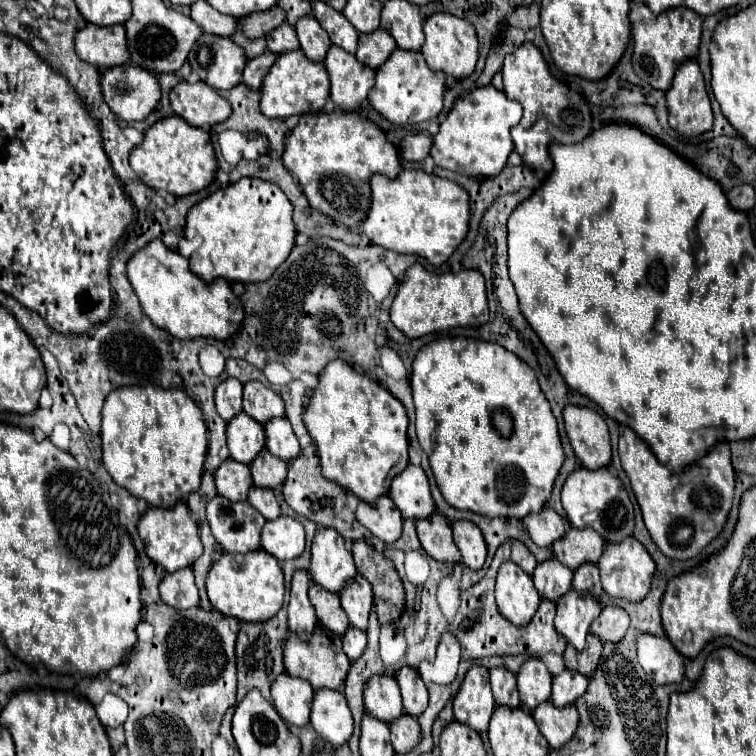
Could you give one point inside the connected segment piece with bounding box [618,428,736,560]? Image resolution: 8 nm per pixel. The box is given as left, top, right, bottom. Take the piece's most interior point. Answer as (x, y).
(682, 519)

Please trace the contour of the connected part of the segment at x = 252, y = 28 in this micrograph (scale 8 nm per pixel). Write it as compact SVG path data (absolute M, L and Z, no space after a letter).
M274 6L270 12L256 12L242 18L240 26L248 38L260 38L284 22L286 22L286 12L280 6Z

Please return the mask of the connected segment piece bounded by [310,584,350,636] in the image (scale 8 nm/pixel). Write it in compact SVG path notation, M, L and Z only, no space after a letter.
M312 584L310 586L310 600L316 608L316 616L322 626L330 628L334 634L340 634L340 636L348 630L350 622L346 620L346 612L340 606L338 594L326 592L318 584Z

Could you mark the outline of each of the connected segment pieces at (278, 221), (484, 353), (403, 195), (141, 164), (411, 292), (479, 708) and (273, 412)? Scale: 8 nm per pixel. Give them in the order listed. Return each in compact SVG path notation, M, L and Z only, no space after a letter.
M242 178L228 188L220 188L214 194L206 196L198 202L186 218L184 236L192 240L194 236L202 236L202 244L190 256L190 270L198 274L202 280L216 280L226 278L228 282L266 282L274 270L288 258L290 250L294 248L296 228L292 222L292 204L286 194L266 180L258 178Z
M440 338L428 342L414 358L410 386L416 404L416 434L428 454L432 474L444 500L484 516L518 518L540 512L564 462L558 424L534 370L510 350L472 338Z
M402 170L398 178L374 174L370 180L372 204L360 230L372 244L398 254L416 254L432 266L444 264L462 244L470 224L470 196L452 180L426 174L424 170Z
M168 116L148 128L140 146L130 154L130 166L138 178L154 190L166 190L174 196L188 196L208 186L218 170L210 134L202 128L190 126L180 116Z
M412 264L398 284L396 298L390 306L390 320L410 340L456 326L482 326L488 322L484 278L476 270L432 276L420 264Z
M472 666L466 672L466 678L460 686L458 696L454 698L454 720L462 722L476 732L486 732L490 716L496 708L490 682L488 682L488 670L482 666Z
M246 382L244 384L244 412L260 424L266 424L272 418L284 416L282 396L278 396L272 388L262 382Z

